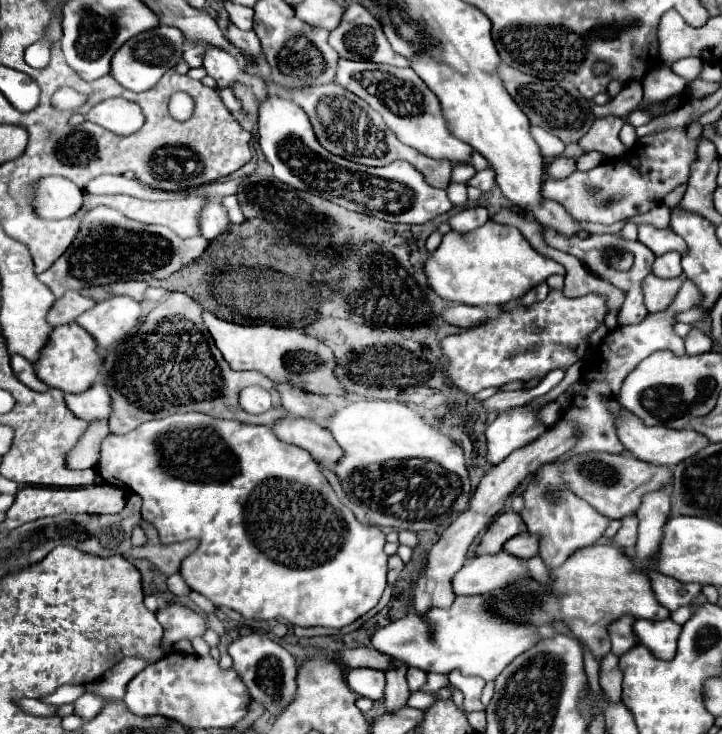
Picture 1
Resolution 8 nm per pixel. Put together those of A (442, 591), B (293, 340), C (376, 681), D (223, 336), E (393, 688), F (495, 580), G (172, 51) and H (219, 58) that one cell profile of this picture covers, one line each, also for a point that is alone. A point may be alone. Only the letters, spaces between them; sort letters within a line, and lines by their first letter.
A
B D
C
E
F
G
H

